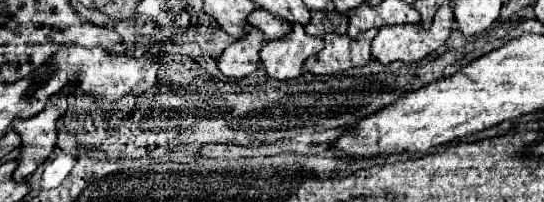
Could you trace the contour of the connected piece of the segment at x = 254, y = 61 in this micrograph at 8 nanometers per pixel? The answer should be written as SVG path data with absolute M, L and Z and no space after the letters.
M250 29L250 33L242 39L238 39L236 43L232 43L218 59L218 69L226 75L226 77L234 77L234 79L242 79L252 75L258 69L260 63L260 49L264 47L266 39L262 35L262 31L254 31Z

